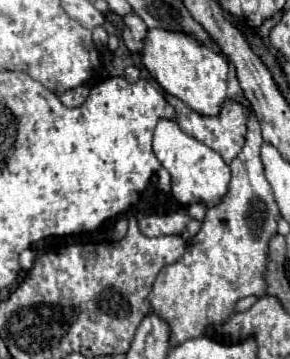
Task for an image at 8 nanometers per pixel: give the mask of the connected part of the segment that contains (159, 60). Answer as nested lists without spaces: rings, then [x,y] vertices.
[[[151,29],[141,53],[143,65],[149,75],[173,97],[181,99],[187,107],[203,117],[215,117],[221,111],[227,89],[227,61],[219,53],[213,53],[197,39],[185,33],[169,33],[165,29]]]

